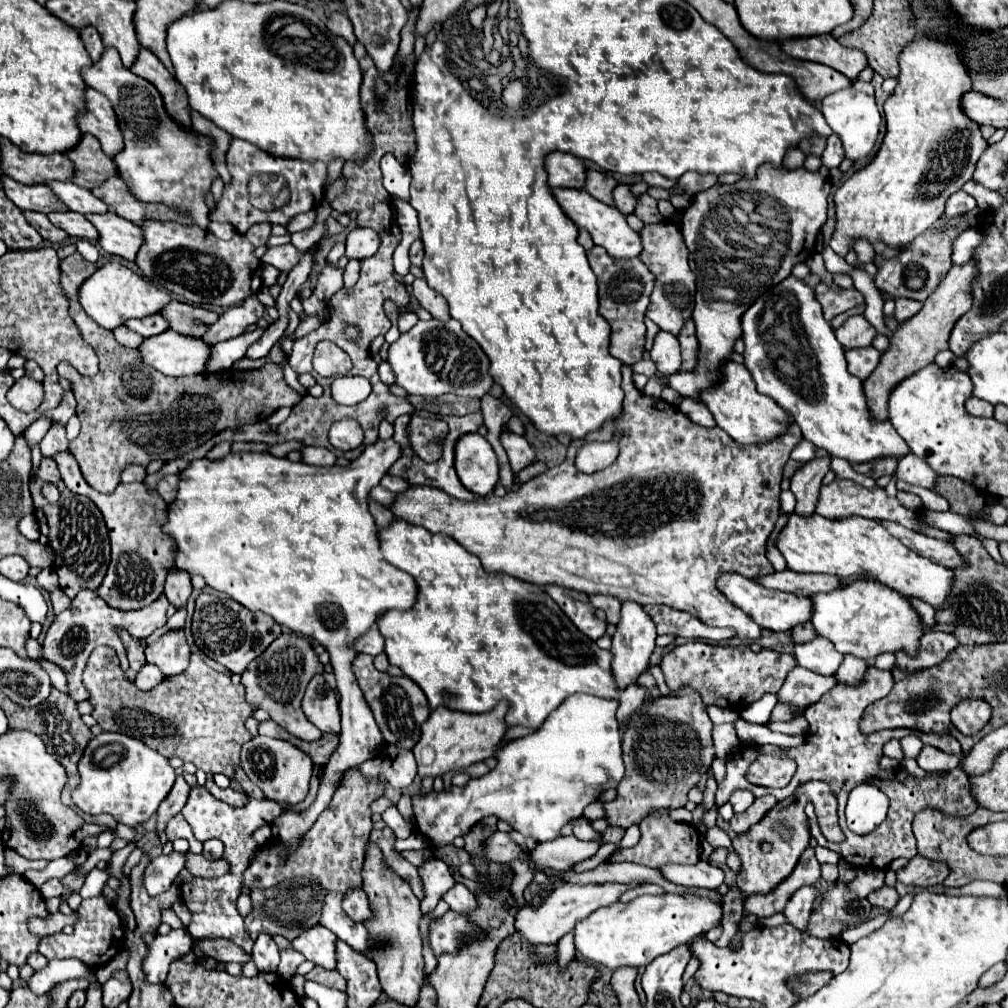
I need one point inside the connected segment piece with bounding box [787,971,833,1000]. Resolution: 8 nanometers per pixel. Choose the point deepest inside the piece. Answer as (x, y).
(806, 985)

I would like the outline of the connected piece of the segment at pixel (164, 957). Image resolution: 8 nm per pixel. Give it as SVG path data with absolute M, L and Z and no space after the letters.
M188 931L182 935L160 935L156 933L154 941L148 943L148 955L144 959L144 973L150 983L164 983L168 965L178 959L182 953L192 949L192 937Z

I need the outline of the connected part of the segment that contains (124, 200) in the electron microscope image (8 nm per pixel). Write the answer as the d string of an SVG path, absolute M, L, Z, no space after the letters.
M110 175L106 181L94 187L92 195L104 199L104 203L110 205L114 213L136 225L140 225L140 219L176 219L178 223L192 225L190 219L184 219L184 215L176 215L176 211L168 211L168 207L160 207L156 203L144 203L134 195L130 195L128 187L120 183L118 175Z

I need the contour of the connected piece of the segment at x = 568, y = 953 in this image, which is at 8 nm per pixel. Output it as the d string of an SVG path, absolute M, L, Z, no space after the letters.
M568 933L566 937L562 937L556 943L556 965L558 967L566 967L566 963L574 961L574 943L572 943L572 933Z

